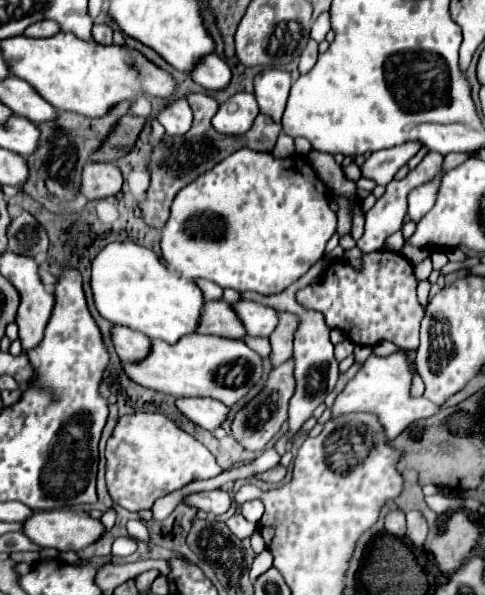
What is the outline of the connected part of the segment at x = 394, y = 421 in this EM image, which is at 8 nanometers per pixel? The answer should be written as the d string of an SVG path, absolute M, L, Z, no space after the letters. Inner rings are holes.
M395 351L387 357L371 355L357 375L345 385L331 407L331 419L339 419L347 413L373 413L377 415L385 437L395 439L405 427L409 417L409 387L413 381L413 351Z

